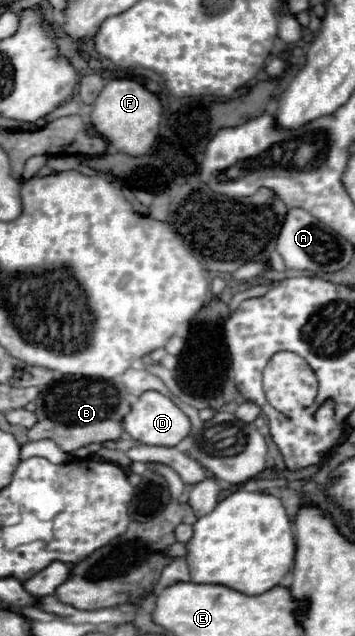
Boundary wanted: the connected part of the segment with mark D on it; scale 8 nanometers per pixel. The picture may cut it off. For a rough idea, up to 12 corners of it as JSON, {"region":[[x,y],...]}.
{"region":[[143,393],[123,429],[145,445],[175,447],[189,417],[165,395]]}

